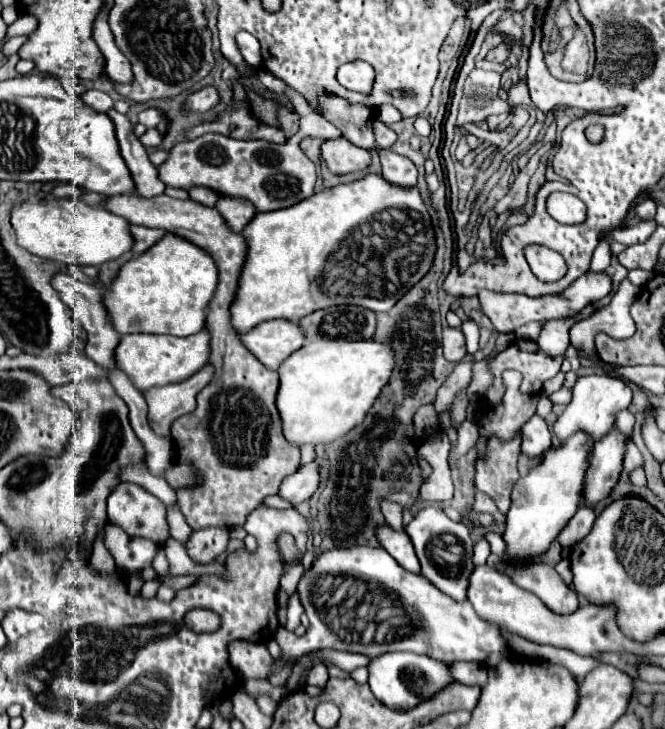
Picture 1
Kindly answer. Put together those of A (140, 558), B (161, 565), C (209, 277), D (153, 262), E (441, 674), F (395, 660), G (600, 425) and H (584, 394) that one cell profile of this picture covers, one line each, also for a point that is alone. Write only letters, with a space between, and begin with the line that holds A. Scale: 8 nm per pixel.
A
B
C D
E F
G H

